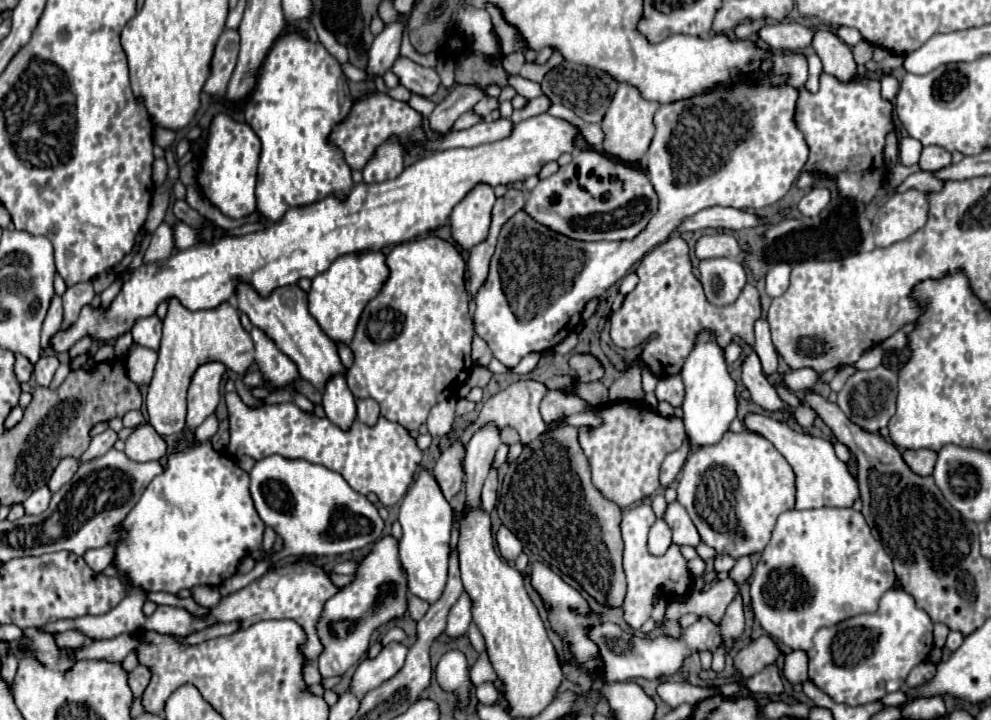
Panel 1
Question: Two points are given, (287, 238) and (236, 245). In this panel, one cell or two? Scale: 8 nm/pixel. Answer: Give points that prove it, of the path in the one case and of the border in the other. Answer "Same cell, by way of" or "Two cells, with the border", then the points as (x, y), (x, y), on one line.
Same cell, by way of (262, 244)

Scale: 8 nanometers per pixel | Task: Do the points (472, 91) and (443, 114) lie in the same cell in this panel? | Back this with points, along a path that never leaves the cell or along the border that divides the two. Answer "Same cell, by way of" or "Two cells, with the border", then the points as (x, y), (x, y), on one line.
Same cell, by way of (447, 113)

